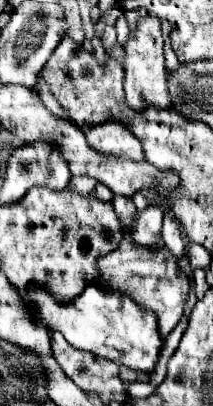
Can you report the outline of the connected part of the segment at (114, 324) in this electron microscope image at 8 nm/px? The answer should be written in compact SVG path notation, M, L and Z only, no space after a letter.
M30 283L24 293L38 327L60 331L72 347L112 359L118 365L128 365L130 369L144 373L154 371L158 353L162 349L156 317L154 313L138 307L130 297L122 293L102 293L94 283L88 283L84 291L70 301L58 301L44 285L36 283Z

